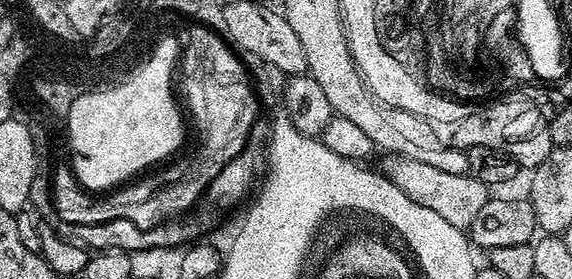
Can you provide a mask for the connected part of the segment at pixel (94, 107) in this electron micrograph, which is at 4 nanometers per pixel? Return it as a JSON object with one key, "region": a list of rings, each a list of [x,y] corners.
{"region":[[[164,41],[151,64],[129,85],[111,93],[86,93],[74,100],[66,116],[68,141],[76,152],[70,165],[85,190],[111,190],[167,162],[183,143],[184,125],[172,94],[172,68],[177,68],[180,56],[173,41]]]}

